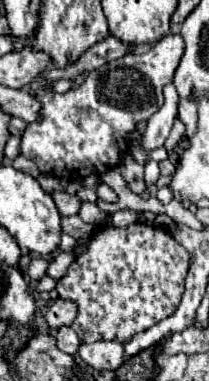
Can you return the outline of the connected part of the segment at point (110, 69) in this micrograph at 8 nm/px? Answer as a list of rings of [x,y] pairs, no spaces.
[[[167,34],[163,40],[159,40],[149,52],[141,56],[123,56],[117,60],[111,60],[105,66],[97,68],[87,74],[85,82],[69,90],[67,94],[55,94],[49,90],[43,82],[43,78],[35,78],[31,82],[31,94],[41,100],[43,104],[43,120],[29,124],[21,138],[21,154],[37,164],[37,168],[43,174],[63,176],[63,168],[69,170],[71,178],[87,178],[91,174],[105,174],[119,162],[119,156],[123,154],[123,136],[127,136],[131,130],[135,130],[135,124],[139,120],[149,120],[161,106],[163,106],[163,86],[173,80],[173,74],[177,70],[177,64],[184,53],[185,44],[179,34]]]

